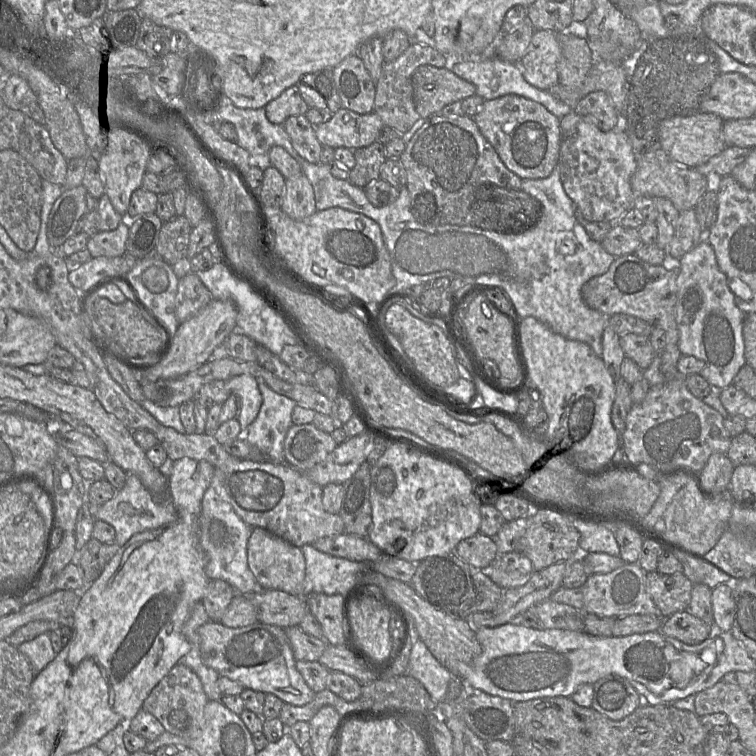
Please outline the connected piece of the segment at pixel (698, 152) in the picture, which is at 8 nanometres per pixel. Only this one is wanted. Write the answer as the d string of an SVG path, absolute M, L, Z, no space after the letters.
M706 112L667 118L659 126L659 146L680 165L700 166L726 149L727 145L722 136L723 123L724 119L720 116Z

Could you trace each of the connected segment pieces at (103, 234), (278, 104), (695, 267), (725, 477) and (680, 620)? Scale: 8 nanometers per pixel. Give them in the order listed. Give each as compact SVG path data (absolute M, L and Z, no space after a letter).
M126 215L118 227L112 231L99 231L90 236L86 249L93 258L97 257L117 257L126 253L126 241L129 232L129 220Z
M295 84L269 101L264 108L266 117L271 123L283 124L288 117L305 114L310 107L302 98L298 86Z
M704 239L680 258L675 320L679 330L680 352L703 361L700 374L717 391L733 384L734 377L746 363L743 339L745 317L746 314L735 304L713 247Z
M712 454L697 475L700 488L708 495L729 491L733 470L734 466L727 454Z
M685 610L664 619L660 631L666 637L696 645L707 639L715 631L715 627Z

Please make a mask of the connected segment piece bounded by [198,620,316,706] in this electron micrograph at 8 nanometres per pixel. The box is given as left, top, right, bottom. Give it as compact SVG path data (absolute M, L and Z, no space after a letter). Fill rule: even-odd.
M209 620L199 627L198 634L203 662L220 676L237 681L248 689L272 693L295 706L306 705L314 699L316 693L296 668L296 659L285 629L260 621L232 628L221 621Z

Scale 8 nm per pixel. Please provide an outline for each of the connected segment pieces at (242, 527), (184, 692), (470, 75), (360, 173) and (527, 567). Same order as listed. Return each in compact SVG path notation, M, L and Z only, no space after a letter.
M215 470L211 483L202 499L202 512L199 519L199 543L206 557L205 572L209 580L225 580L240 594L259 592L264 588L258 583L248 565L248 539L255 527L245 523L234 511L225 489L224 473Z
M176 664L152 689L143 703L143 710L152 714L171 734L183 739L194 738L201 727L204 708L209 699L198 675L189 667Z
M493 57L482 61L464 61L456 63L452 66L452 72L463 80L475 85L476 94L485 101L494 100L508 94L515 94L540 103L558 119L574 112L573 108L555 98L549 91L539 90L530 85L524 79L519 64L506 62L499 57Z
M376 140L366 147L354 149L355 166L349 171L348 180L364 188L380 178L380 168L386 161L385 145Z
M520 551L499 555L488 570L492 581L503 590L524 586L533 573L531 560Z

